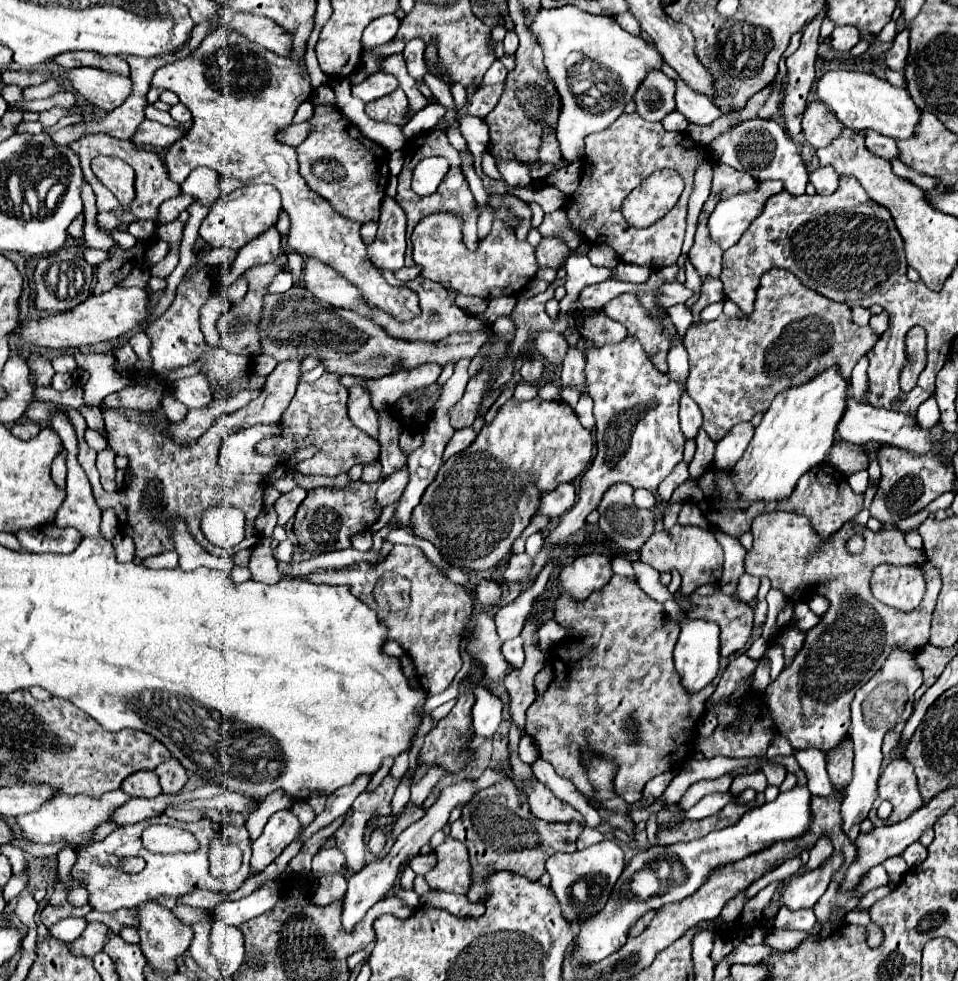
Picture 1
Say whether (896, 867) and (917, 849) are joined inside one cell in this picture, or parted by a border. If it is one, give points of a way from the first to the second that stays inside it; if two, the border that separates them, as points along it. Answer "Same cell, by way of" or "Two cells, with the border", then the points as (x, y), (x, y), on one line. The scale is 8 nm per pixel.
Two cells, with the border (901, 855), (905, 859), (905, 862), (908, 864), (908, 867), (910, 869)

